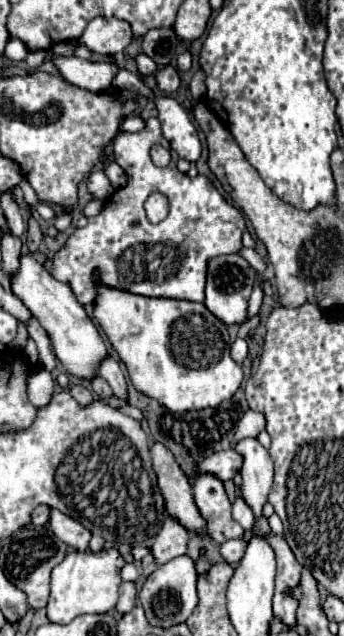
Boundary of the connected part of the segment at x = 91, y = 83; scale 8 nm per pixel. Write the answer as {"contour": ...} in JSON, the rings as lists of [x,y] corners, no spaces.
{"contour":[[[48,50],[48,58],[68,82],[92,92],[110,88],[114,76],[118,74],[118,66],[114,62],[90,62],[76,56],[58,58],[58,54],[54,54],[52,50]]]}

